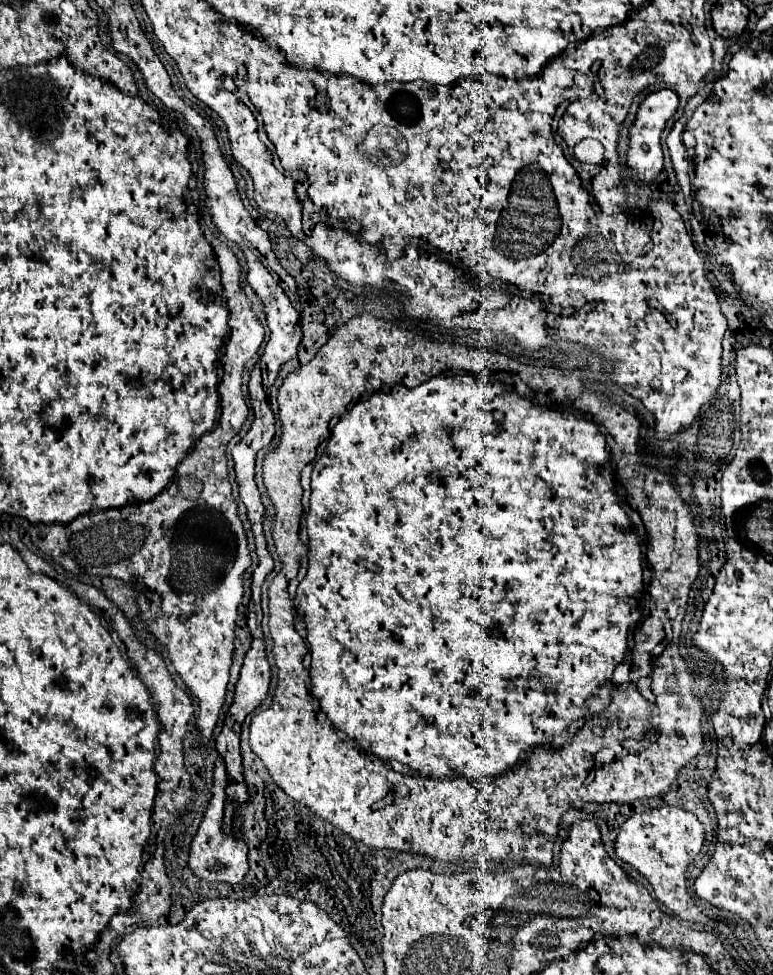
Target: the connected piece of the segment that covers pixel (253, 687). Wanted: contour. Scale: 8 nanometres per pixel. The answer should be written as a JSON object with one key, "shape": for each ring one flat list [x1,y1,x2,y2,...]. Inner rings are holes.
{"shape":[[247,623,247,625,251,629,253,643,245,655,245,663,241,667,241,675,235,685,235,699,231,707,259,707,259,703,267,695,271,681,271,669,265,655,261,625,259,623]]}

